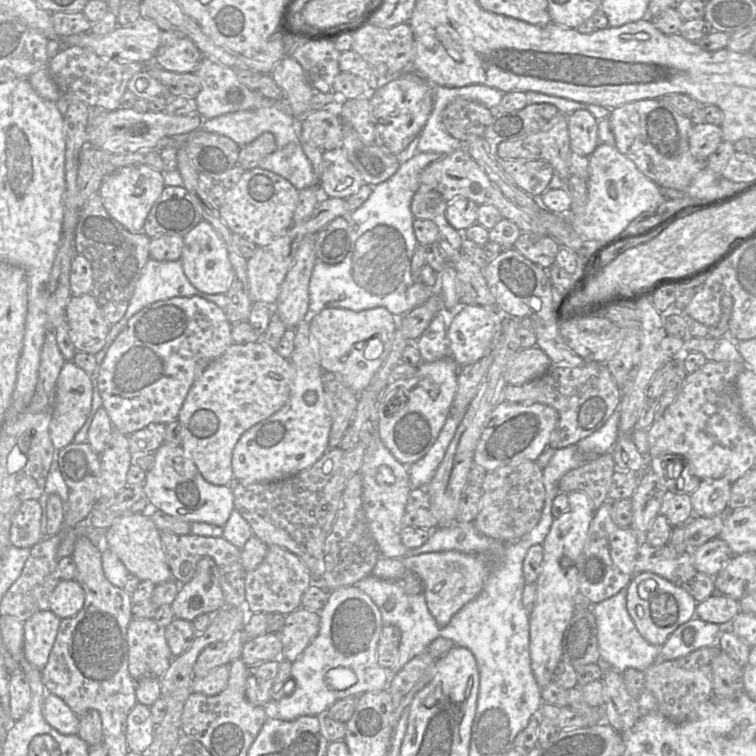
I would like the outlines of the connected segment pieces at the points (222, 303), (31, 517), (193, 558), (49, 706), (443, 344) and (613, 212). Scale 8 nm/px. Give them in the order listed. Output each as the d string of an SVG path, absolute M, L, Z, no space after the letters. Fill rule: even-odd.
M150 258L142 269L141 276L136 284L135 291L125 315L118 323L111 325L105 345L98 353L95 354L96 366L99 366L100 369L103 359L111 344L124 329L130 318L141 309L161 300L168 300L174 297L190 297L194 295L200 296L210 302L215 303L224 311L228 304L227 295L224 293L208 294L195 288L186 277L180 259L175 261L159 261Z
M38 500L24 501L16 512L10 529L10 540L18 548L32 548L45 536L41 531L42 508Z
M160 531L160 535L172 578L176 582L188 583L195 574L199 560L204 556L209 556L215 561L219 570L219 583L225 599L225 605L240 607L246 601L246 571L242 564L241 551L224 537L205 537L193 534L176 535L167 531Z
M47 692L42 707L45 721L63 735L78 735L79 717L55 694Z
M445 308L441 309L422 335L415 342L410 342L416 344L422 362L435 362L450 355L447 344L447 329L451 314Z
M599 143L594 152L589 156L588 199L581 211L563 215L574 231L583 240L595 240L604 242L621 234L632 220L640 214L662 204L666 198L662 188L643 174L636 165L625 155L619 152L615 146Z

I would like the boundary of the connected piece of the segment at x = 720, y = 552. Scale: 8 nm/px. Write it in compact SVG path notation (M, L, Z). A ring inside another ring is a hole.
M720 537L690 551L696 570L711 577L715 577L734 556L728 544Z

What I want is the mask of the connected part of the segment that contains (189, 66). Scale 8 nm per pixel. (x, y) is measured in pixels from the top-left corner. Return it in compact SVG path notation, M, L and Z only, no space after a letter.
M162 31L154 63L177 73L194 72L204 56L186 35L177 31Z

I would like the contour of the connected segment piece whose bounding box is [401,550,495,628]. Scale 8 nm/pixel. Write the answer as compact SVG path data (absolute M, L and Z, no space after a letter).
M456 550L405 556L401 560L408 570L415 572L423 580L427 607L441 628L447 626L452 617L482 591L495 561L490 554Z

